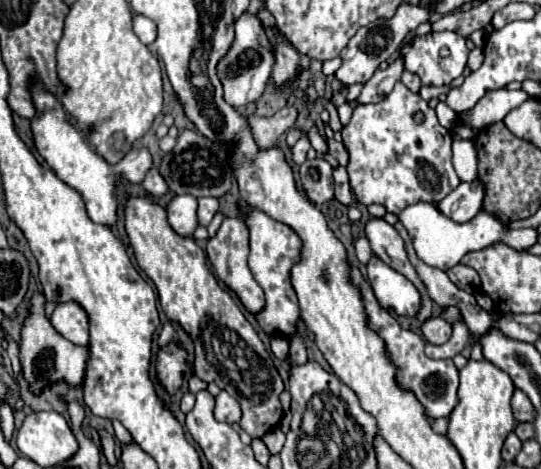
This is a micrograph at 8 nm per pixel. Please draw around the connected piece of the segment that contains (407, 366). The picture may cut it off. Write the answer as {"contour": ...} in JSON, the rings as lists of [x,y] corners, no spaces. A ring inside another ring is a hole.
{"contour":[[[351,267],[351,277],[353,277],[353,283],[361,289],[363,293],[363,303],[365,303],[365,311],[367,311],[367,317],[369,317],[369,327],[373,331],[379,333],[379,337],[385,341],[387,345],[387,351],[389,351],[389,357],[391,361],[395,363],[395,367],[399,369],[397,371],[397,381],[403,385],[403,389],[409,389],[417,395],[417,399],[423,403],[425,407],[425,413],[427,417],[433,417],[433,419],[439,419],[439,417],[449,417],[449,413],[455,409],[457,405],[457,389],[459,389],[459,371],[457,367],[453,365],[451,359],[429,359],[425,353],[423,353],[423,347],[425,347],[425,339],[419,337],[417,333],[413,331],[407,331],[407,329],[401,329],[401,325],[395,321],[395,317],[383,309],[371,287],[365,283],[365,279],[361,277],[359,269]]]}

